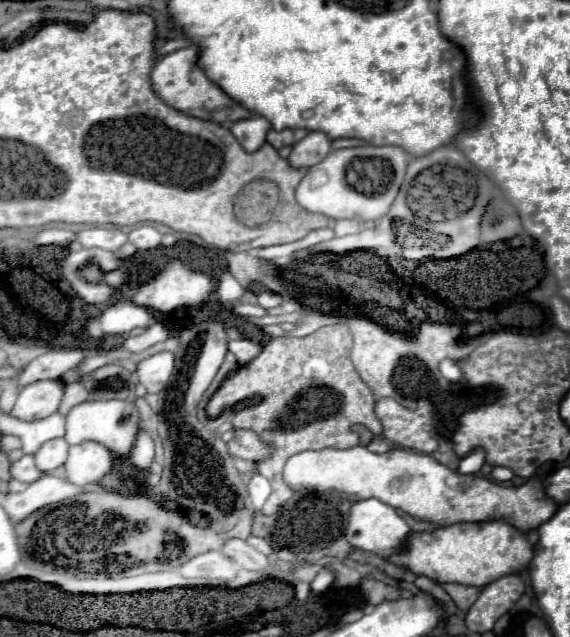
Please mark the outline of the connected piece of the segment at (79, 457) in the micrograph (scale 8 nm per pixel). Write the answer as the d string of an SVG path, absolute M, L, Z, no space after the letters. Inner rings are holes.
M84 441L70 447L66 461L66 479L74 485L86 485L100 481L112 471L112 453L96 441Z

